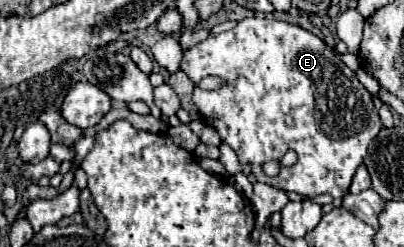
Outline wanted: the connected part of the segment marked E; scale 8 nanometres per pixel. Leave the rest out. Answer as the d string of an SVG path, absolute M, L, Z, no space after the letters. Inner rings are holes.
M257 17L243 19L231 31L207 37L185 51L181 71L195 83L193 103L205 123L215 127L221 141L237 153L241 163L253 165L255 179L283 191L299 193L307 199L323 193L329 193L335 199L347 195L355 169L363 163L369 143L383 127L373 107L371 93L359 83L355 73L337 57L337 53L331 51L317 35L285 21ZM207 75L219 75L225 79L225 85L219 91L205 91L197 87L197 83ZM289 149L297 153L297 163L281 169L277 177L267 177L261 171L261 165L269 159L281 159Z

